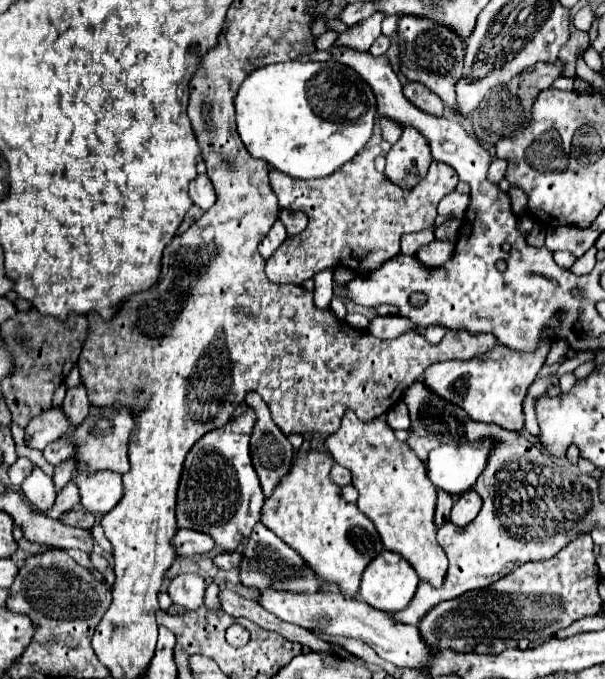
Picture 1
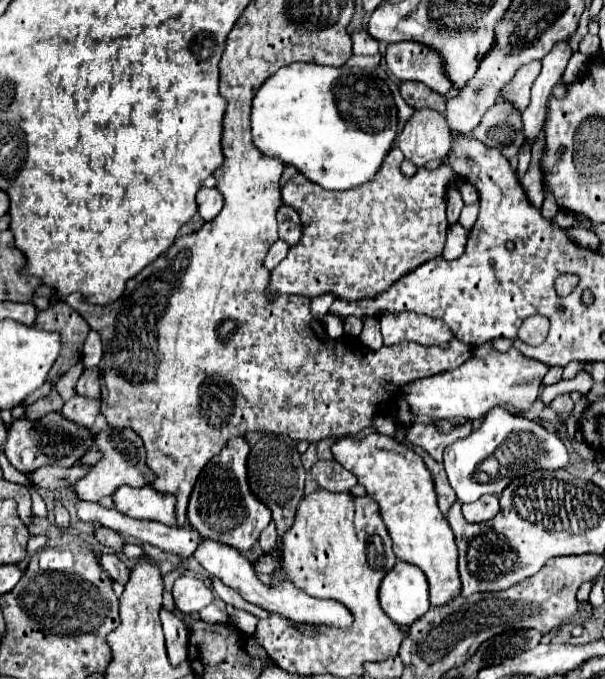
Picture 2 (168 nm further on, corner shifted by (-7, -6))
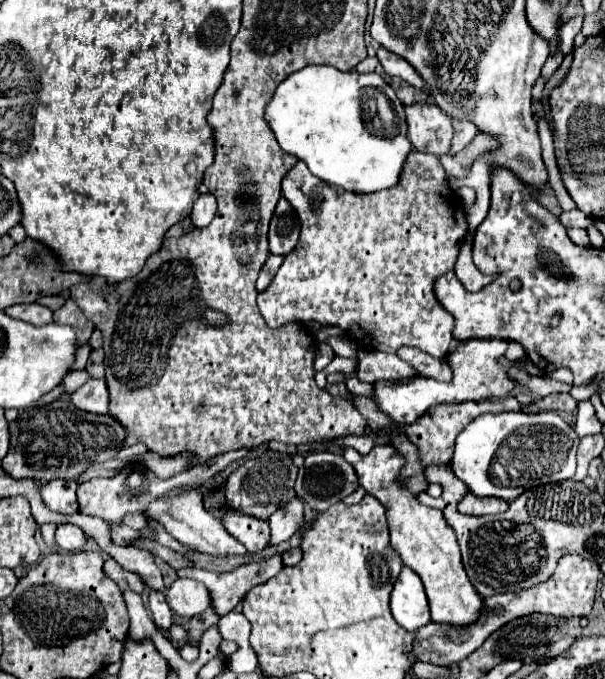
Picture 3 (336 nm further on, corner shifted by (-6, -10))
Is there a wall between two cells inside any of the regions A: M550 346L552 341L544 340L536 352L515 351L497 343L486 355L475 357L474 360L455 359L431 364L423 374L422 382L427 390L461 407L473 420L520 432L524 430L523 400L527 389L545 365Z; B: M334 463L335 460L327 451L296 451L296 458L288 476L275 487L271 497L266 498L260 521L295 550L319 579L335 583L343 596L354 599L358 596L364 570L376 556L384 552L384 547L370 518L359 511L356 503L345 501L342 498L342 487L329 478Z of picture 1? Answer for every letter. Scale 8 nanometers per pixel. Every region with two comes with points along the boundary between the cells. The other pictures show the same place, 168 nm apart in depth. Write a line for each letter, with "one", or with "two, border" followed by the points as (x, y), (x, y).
A: one
B: one

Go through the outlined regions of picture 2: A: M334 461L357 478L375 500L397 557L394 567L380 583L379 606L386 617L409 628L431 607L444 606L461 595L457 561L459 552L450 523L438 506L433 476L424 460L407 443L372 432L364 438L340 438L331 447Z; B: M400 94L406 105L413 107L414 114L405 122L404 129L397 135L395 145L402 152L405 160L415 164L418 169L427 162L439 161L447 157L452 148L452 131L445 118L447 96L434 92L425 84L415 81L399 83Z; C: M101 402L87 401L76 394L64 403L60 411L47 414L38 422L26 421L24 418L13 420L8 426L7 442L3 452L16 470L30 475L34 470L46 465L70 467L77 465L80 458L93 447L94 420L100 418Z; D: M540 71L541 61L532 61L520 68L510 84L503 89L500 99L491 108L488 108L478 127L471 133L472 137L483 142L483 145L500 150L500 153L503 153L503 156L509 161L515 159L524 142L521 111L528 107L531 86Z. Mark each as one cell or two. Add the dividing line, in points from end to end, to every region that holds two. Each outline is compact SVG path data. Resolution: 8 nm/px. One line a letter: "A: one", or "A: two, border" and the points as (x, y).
A: two, border (397, 560), (401, 559), (413, 563), (425, 575), (428, 585), (428, 599), (431, 606)
B: two, border (415, 111), (429, 108), (444, 115)
C: two, border (58, 412), (67, 420), (91, 431)
D: two, border (501, 97), (509, 99), (520, 111)

